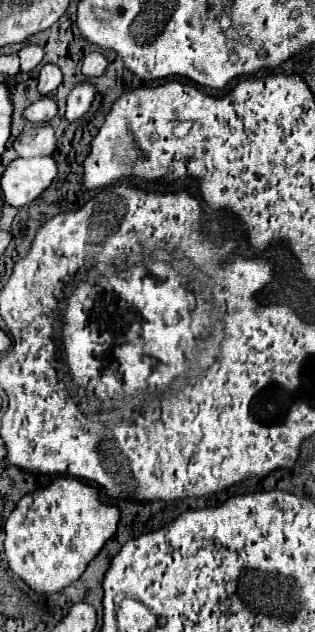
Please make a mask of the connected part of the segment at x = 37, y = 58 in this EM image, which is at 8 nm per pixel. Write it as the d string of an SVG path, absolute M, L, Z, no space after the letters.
M26 45L18 51L18 57L20 57L20 71L28 73L44 59L44 49L38 45Z

